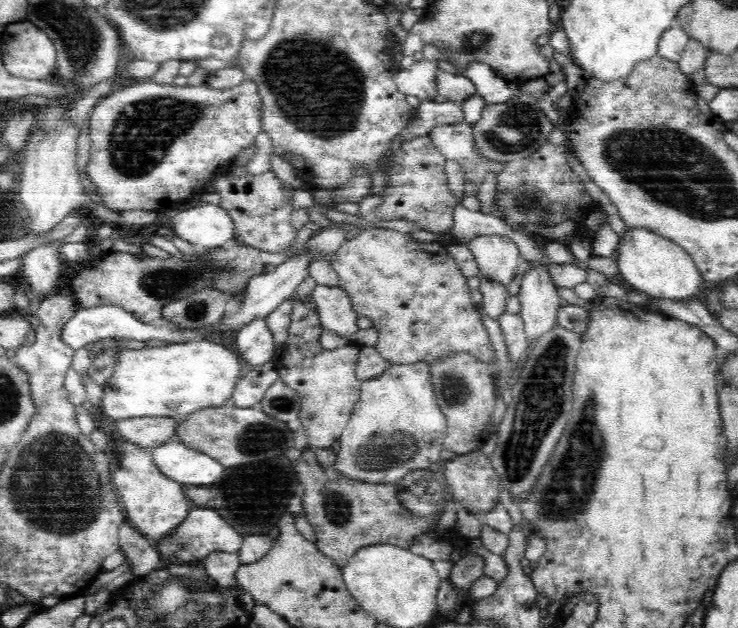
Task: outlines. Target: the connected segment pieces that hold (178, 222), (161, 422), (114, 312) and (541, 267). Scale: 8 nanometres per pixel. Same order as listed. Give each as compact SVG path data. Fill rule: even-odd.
M202 201L186 210L166 208L160 212L170 218L177 236L200 247L225 246L236 239L235 224L219 204Z
M164 416L118 420L116 422L117 438L151 450L162 443L176 440L175 430L179 423Z
M116 305L78 308L74 316L69 318L68 322L64 325L61 336L62 341L75 351L82 348L89 348L96 340L102 340L102 338L133 338L133 340L144 341L158 340L171 344L206 340L198 339L197 332L191 332L191 330L175 330L170 326L167 327L165 322L162 322L160 325L146 324L136 317L133 317L127 310Z
M538 261L530 262L531 267L522 277L518 297L521 302L520 315L530 348L537 339L556 325L556 311L561 296L556 291L548 267Z

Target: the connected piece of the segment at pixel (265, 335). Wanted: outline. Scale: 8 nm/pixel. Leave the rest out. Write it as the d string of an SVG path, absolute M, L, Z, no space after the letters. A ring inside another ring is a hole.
M257 318L237 330L236 346L240 358L254 366L273 360L276 354L274 336L264 318Z

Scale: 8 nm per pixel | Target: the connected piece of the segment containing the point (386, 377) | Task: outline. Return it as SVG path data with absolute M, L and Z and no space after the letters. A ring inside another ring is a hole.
M425 362L390 366L380 376L366 380L361 385L361 395L354 406L350 421L341 432L340 450L335 460L335 468L347 478L360 479L369 483L396 483L412 470L429 469L431 464L442 462L440 454L444 450L447 421L436 403L433 394L430 368Z

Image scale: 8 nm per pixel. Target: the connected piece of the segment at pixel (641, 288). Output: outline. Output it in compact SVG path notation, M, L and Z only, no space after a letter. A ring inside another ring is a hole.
M644 226L630 227L618 245L618 268L619 281L625 280L625 286L638 292L645 292L651 297L664 297L666 299L685 299L686 297L702 294L706 283L704 282L699 270L696 268L692 257L672 239L662 237L654 233L652 229L646 229Z

